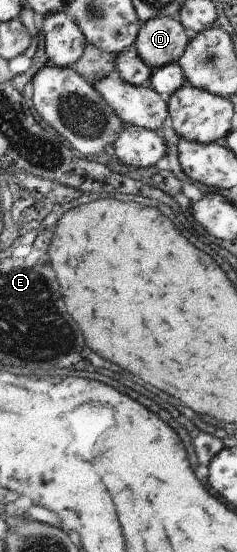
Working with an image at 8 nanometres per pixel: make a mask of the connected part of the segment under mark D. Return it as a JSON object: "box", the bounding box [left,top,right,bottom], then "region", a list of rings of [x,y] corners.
{"box":[133,16,191,68],"region":[[[155,16],[140,23],[133,46],[145,64],[158,68],[177,61],[191,35],[177,17]]]}

